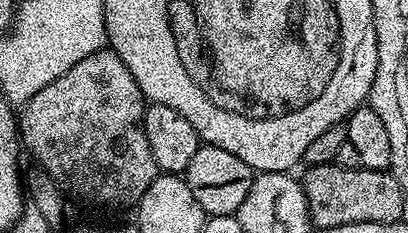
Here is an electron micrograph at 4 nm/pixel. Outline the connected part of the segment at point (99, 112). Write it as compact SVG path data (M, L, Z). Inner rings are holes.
M101 50L90 54L90 58L82 58L82 62L70 66L70 70L66 70L66 74L62 74L62 78L50 82L50 86L46 86L42 90L38 90L38 94L34 94L34 98L30 98L27 104L19 109L18 139L26 149L27 155L29 152L36 159L35 163L50 173L56 179L57 184L63 186L67 191L69 188L74 195L81 196L82 199L89 200L92 204L117 204L120 208L126 207L127 204L135 206L139 204L142 194L146 194L150 182L154 182L158 175L154 154L150 154L150 146L146 142L146 134L144 133L145 107L146 101L140 93L138 82L134 82L130 70L122 62L122 58L118 58L111 50Z

